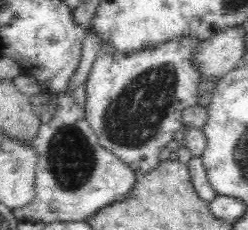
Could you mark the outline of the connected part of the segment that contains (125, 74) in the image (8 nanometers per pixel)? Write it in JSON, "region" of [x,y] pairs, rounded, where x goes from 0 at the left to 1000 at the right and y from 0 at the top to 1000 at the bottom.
{"region":[[[694,170],[613,213],[548,230],[476,230],[411,196],[343,352],[343,504],[415,648],[444,657],[544,748],[593,748],[637,717],[653,643],[702,635],[702,578],[742,548],[730,483],[794,452],[802,317],[770,270],[770,222],[802,170]]]}

